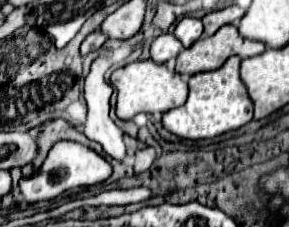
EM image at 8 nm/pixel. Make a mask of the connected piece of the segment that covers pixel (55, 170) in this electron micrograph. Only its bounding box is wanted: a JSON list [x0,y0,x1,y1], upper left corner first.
[20,141,112,203]

